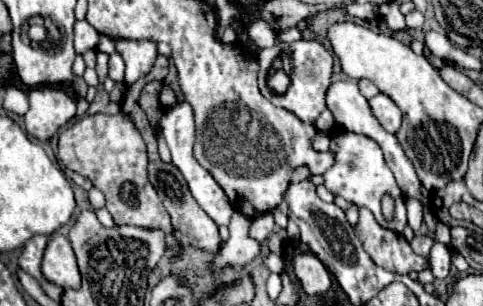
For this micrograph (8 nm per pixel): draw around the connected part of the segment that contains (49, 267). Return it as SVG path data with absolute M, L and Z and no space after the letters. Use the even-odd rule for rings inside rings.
M54 232L48 240L42 260L42 276L46 282L60 288L80 288L80 272L76 266L76 256L68 238Z

